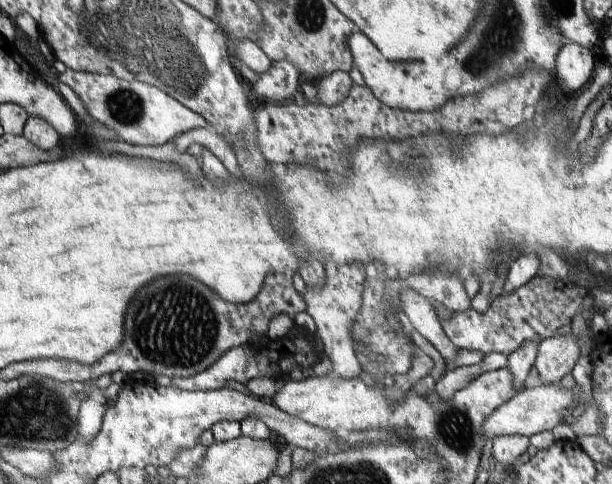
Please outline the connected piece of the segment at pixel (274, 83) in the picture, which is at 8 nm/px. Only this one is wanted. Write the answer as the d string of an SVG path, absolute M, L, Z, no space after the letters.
M272 61L267 72L261 74L259 81L252 84L253 90L261 98L269 98L275 102L287 102L291 92L301 81L300 72L287 61Z

